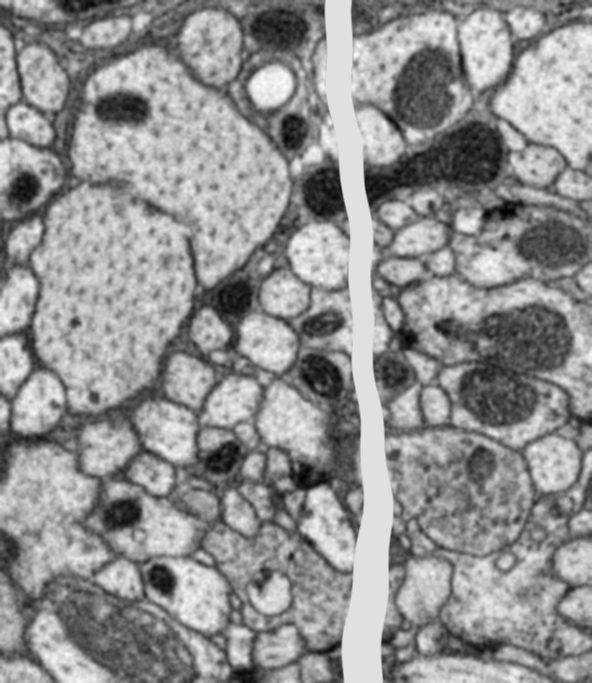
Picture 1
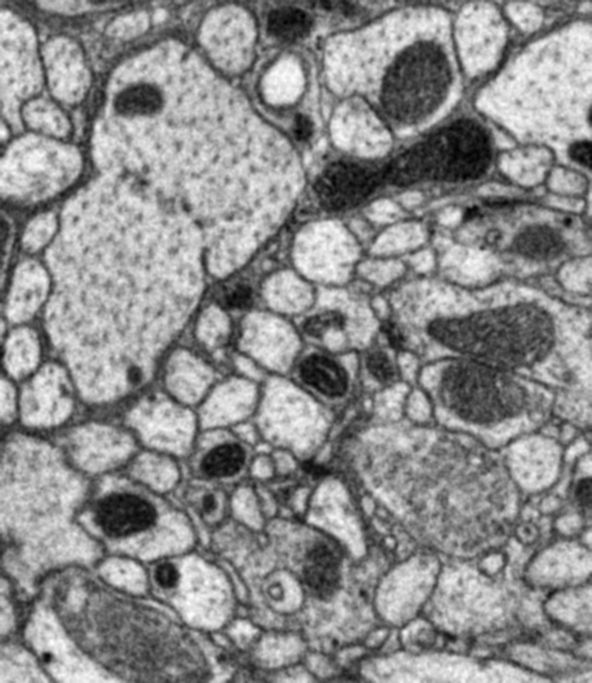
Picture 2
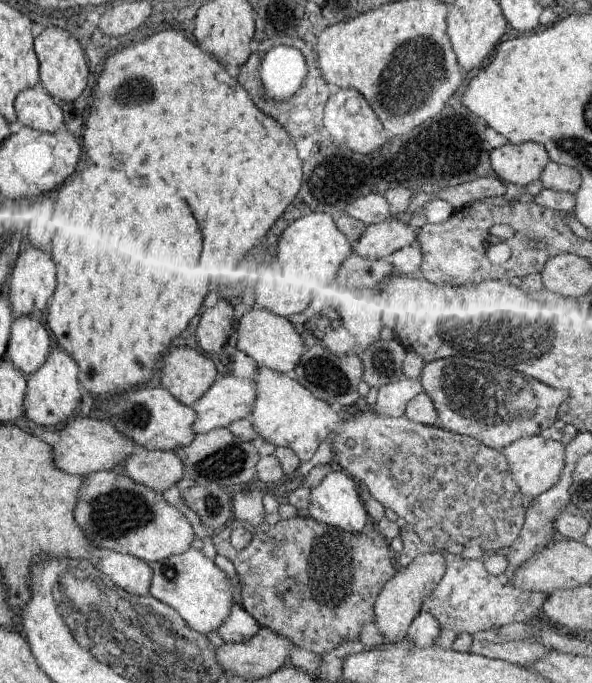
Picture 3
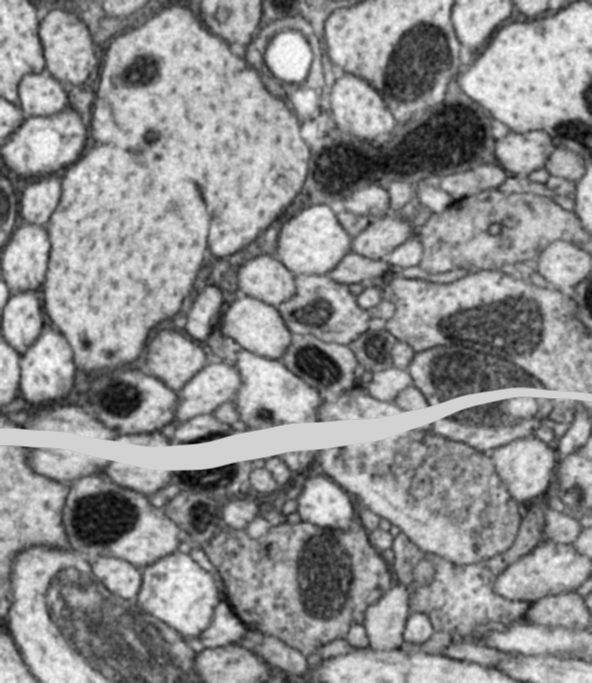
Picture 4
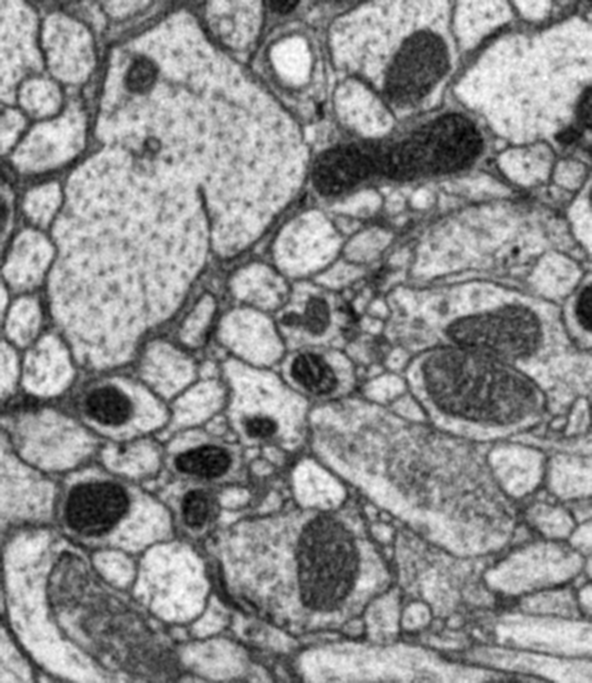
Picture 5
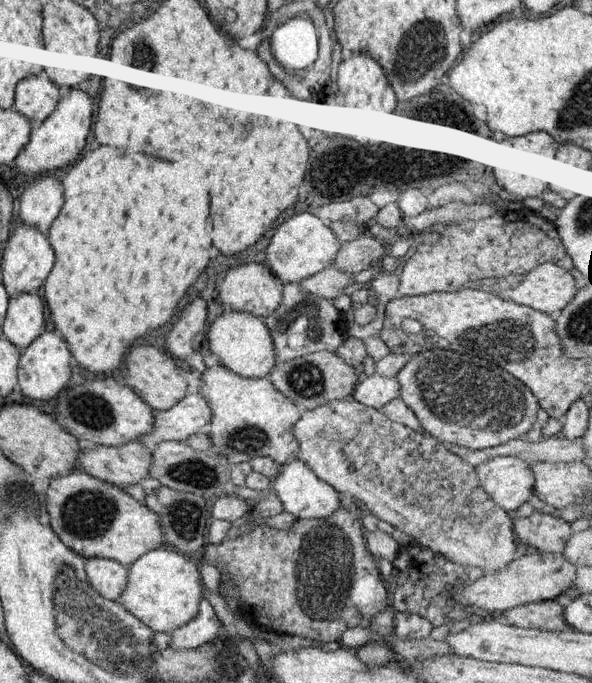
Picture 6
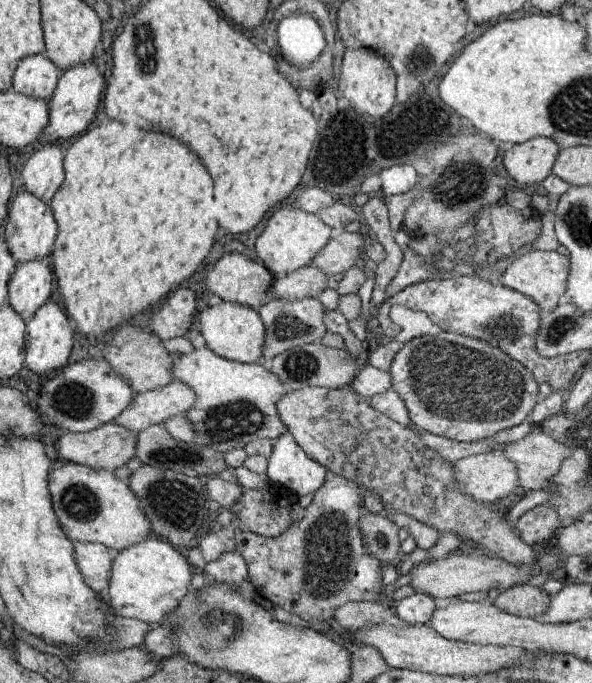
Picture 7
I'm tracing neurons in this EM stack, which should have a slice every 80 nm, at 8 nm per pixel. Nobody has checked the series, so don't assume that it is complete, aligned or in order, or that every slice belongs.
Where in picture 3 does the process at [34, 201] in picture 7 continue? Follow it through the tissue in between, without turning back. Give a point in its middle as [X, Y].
[33, 279]

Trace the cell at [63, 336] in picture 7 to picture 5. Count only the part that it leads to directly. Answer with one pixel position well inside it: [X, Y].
[47, 371]

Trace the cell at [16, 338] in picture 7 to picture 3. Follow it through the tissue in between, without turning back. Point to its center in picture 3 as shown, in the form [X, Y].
[4, 386]

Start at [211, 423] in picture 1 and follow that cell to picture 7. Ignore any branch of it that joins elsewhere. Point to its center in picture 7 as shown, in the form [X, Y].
[152, 408]

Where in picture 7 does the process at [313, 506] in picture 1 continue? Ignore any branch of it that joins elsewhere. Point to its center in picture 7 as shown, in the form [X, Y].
[288, 466]

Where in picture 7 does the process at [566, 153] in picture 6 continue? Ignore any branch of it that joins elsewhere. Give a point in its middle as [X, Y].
[579, 166]

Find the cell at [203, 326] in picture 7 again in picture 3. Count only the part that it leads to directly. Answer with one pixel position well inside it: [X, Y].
[272, 342]

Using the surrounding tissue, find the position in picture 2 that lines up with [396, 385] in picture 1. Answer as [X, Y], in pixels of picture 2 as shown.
[385, 385]

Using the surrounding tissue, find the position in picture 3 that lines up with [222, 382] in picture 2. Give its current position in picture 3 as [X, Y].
[228, 383]

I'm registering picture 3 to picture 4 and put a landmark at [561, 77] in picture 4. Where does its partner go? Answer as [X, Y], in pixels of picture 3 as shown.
[556, 89]

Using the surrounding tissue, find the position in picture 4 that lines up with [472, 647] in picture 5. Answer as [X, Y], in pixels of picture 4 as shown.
[472, 655]

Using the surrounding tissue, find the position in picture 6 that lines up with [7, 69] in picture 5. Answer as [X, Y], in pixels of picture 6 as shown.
[5, 76]

